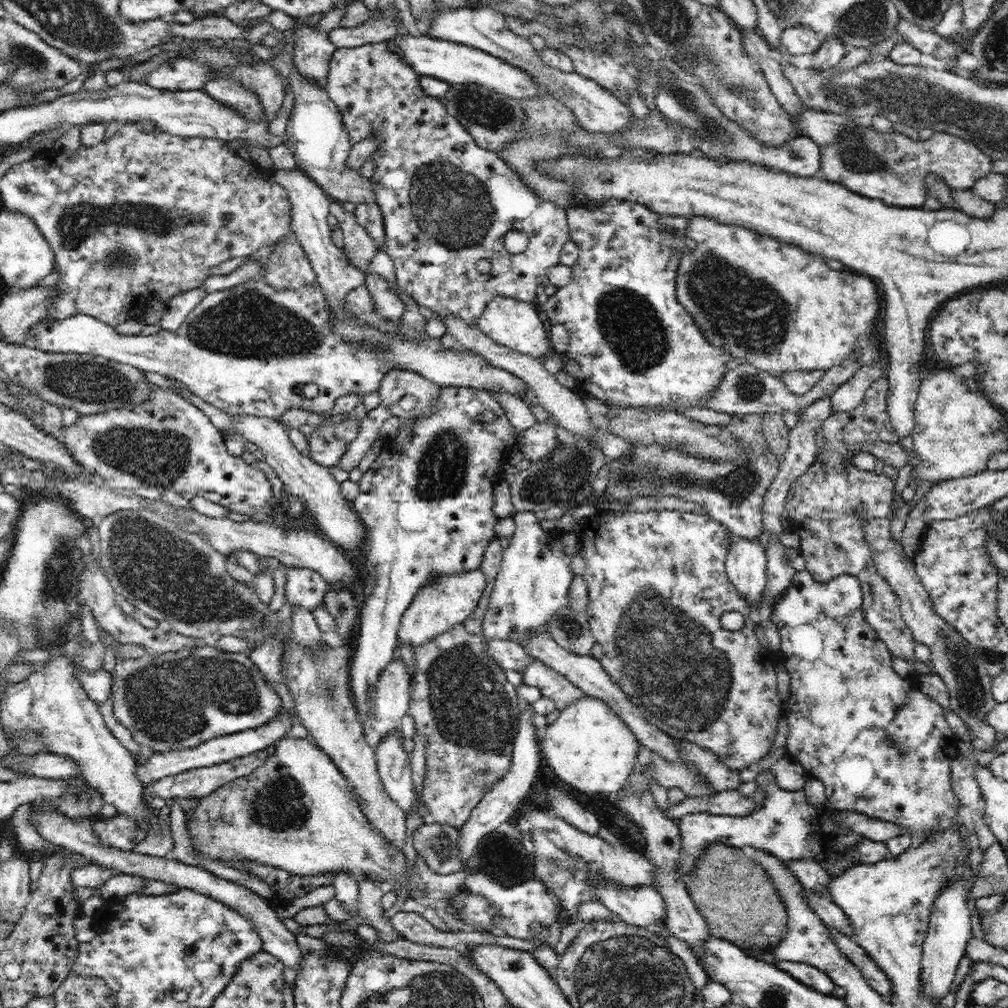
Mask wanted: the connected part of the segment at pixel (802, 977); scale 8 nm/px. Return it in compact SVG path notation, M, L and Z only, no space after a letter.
M779 962L777 965L804 985L816 989L820 994L836 995L836 990L839 988L836 981L823 970L806 963Z

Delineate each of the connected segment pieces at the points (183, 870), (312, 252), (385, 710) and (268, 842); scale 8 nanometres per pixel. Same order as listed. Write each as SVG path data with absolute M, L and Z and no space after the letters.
M40 802L28 803L28 816L26 823L40 835L40 839L54 845L56 849L66 849L74 854L80 854L96 864L114 869L125 875L136 875L148 880L160 880L166 884L175 884L180 889L190 889L205 894L207 897L224 903L230 910L240 914L254 927L258 936L262 939L263 950L279 958L285 965L292 968L300 968L300 949L296 944L297 935L289 931L286 925L276 917L268 899L256 894L252 889L242 886L229 878L222 878L202 865L188 864L175 856L164 858L150 856L150 854L138 854L138 852L124 851L112 846L96 834L95 819L87 816L68 816L53 806L41 806Z
M275 166L270 174L278 184L281 184L289 196L289 202L293 203L294 233L303 244L304 250L311 260L317 279L325 288L327 298L331 298L331 305L336 306L350 290L356 289L366 281L366 272L358 269L347 257L343 249L338 249L331 241L328 204L330 197L321 186L302 168L277 168Z
M392 658L389 665L382 671L380 680L378 681L374 698L374 716L365 722L365 735L368 742L373 748L380 742L380 738L384 734L388 734L392 728L401 726L402 717L408 713L409 695L408 690L410 688L411 671L407 667L407 664L400 660L400 658Z
M312 735L306 739L281 738L277 751L258 769L245 776L218 786L206 796L199 797L197 805L185 814L184 832L188 835L191 854L200 861L216 861L222 865L262 865L280 869L301 877L323 874L352 875L362 879L376 879L384 890L406 890L407 898L426 902L425 888L418 875L408 874L408 862L402 849L394 846L389 838L363 811L353 785L343 775L336 763L322 751Z

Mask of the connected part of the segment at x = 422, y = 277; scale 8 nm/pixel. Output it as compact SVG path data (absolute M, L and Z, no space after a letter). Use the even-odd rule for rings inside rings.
M380 41L376 44L363 44L362 46L337 47L336 52L330 58L325 83L330 99L334 100L343 115L346 129L348 129L352 138L352 144L361 140L362 136L368 136L372 132L384 138L384 148L376 155L378 164L373 179L379 182L377 186L377 204L384 214L384 221L386 221L386 233L388 233L386 234L386 251L392 257L396 267L396 288L398 288L398 292L413 297L418 304L422 305L423 311L429 311L430 313L437 311L440 314L455 312L456 314L467 315L470 319L474 319L477 314L481 314L487 302L490 302L496 294L514 296L524 303L536 304L538 284L547 283L549 270L559 263L562 249L571 239L570 228L567 224L567 210L557 206L554 200L538 194L535 188L529 185L525 177L518 174L520 170L516 170L514 166L504 162L500 158L500 154L490 152L478 145L470 132L454 116L448 113L446 106L441 105L438 98L433 98L424 93L419 80L420 76L416 75L410 66L404 64L404 61L398 55L392 53L386 47L385 41ZM512 230L522 232L528 237L526 248L520 250L520 252L512 252L506 246L505 238L508 232ZM482 258L487 258L493 266L487 274L476 271L476 262Z

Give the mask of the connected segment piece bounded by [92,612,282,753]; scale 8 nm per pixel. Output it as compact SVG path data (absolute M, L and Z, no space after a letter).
M93 612L92 620L106 638L106 644L112 646L116 660L112 698L114 718L130 730L142 750L167 753L195 749L213 738L256 728L282 708L276 692L264 683L260 671L244 650L226 652L190 642L184 648L165 652L162 656L130 658L121 653L122 644L100 625Z

